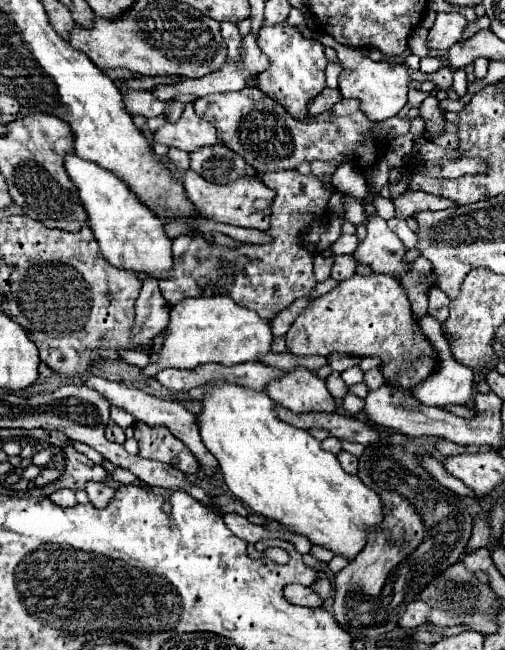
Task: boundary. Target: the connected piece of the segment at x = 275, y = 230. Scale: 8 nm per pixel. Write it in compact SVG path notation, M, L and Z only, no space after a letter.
M248 169L248 175L256 175L266 187L276 191L270 205L270 243L250 245L240 243L238 247L222 247L208 241L204 235L180 235L172 241L174 265L168 277L160 279L160 293L168 305L176 305L186 297L212 297L228 295L238 305L254 309L262 319L272 321L280 311L290 307L298 297L306 297L316 287L312 271L314 255L302 243L302 235L308 227L319 223L326 213L332 191L314 175L302 175L296 169L256 173Z

